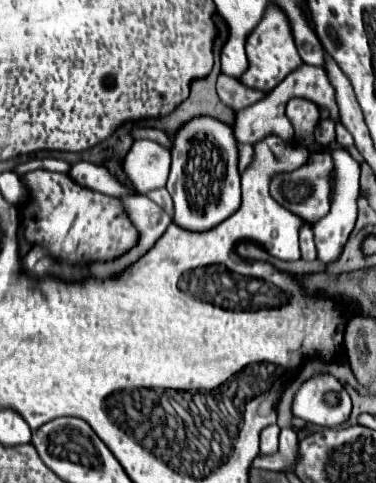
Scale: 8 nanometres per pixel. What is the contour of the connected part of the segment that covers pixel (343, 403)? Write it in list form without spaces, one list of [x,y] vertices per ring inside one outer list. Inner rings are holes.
[[[319,375],[305,381],[293,401],[295,417],[301,417],[307,423],[323,427],[337,427],[345,423],[349,419],[349,413],[351,413],[351,399],[343,389],[343,385],[331,375]],[[329,391],[335,391],[339,395],[339,401],[335,405],[329,405],[325,401],[325,395]]]

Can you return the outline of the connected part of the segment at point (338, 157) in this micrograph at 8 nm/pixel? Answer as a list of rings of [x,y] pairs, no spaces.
[[[345,149],[331,151],[333,163],[335,163],[335,199],[331,203],[331,211],[315,225],[315,245],[317,245],[317,257],[325,265],[335,261],[339,253],[343,251],[349,233],[353,231],[355,219],[357,219],[357,197],[359,197],[359,165],[355,159],[347,155]]]

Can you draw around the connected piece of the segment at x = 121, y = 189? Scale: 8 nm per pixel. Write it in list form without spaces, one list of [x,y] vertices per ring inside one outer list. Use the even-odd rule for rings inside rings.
[[[87,161],[73,163],[71,169],[67,171],[67,175],[71,175],[71,179],[79,185],[105,193],[105,195],[111,195],[111,197],[121,197],[121,195],[133,193],[125,185],[115,181],[115,177],[105,167],[95,165],[95,163],[87,163]]]

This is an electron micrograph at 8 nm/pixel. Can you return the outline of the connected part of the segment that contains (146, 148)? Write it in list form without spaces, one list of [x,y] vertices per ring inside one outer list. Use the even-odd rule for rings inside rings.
[[[139,139],[133,153],[125,157],[125,173],[139,193],[165,187],[171,167],[171,151],[155,141]]]

